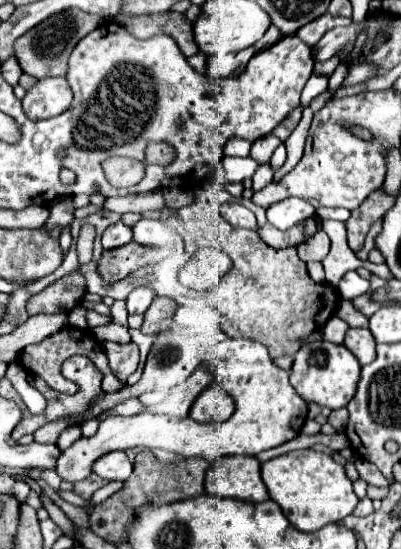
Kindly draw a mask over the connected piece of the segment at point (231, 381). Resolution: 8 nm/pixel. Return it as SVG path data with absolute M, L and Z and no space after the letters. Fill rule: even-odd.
M224 340L214 350L206 354L202 366L214 376L236 404L234 414L222 424L194 424L192 418L172 418L142 412L136 416L108 416L102 420L98 432L92 438L80 438L70 448L66 448L56 464L56 472L62 480L78 482L92 474L94 462L114 450L128 450L134 446L142 448L162 448L184 458L206 458L214 462L222 456L248 454L256 456L262 450L276 448L294 436L298 436L308 406L296 394L288 382L288 370L278 368L268 356L268 348L254 340Z

